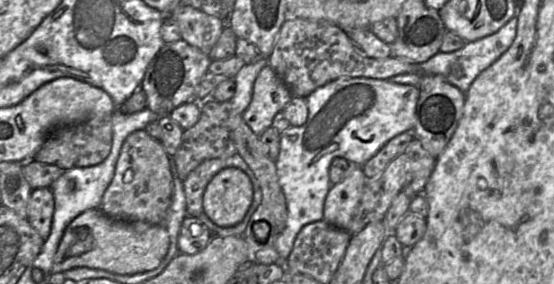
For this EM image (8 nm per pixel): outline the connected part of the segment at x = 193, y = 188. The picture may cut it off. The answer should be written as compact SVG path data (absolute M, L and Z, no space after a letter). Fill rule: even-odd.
M237 153L226 158L208 159L199 164L182 181L186 201L186 212L198 218L209 229L212 237L243 236L245 228L262 201L262 192L253 171ZM236 167L250 179L253 186L252 203L241 222L231 227L220 227L214 224L203 210L203 194L210 180L222 169Z

